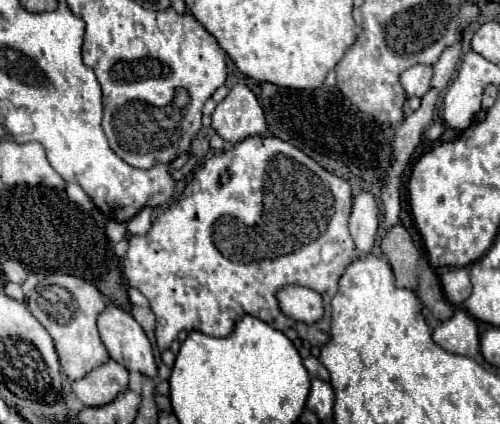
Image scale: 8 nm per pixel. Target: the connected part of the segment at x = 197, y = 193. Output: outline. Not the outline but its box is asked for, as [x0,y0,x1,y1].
[123,136,357,350]

